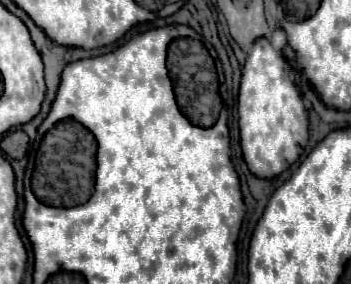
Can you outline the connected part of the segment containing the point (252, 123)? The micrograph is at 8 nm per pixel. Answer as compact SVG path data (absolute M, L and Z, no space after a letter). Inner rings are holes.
M267 39L255 41L239 85L239 137L249 171L259 179L273 179L293 165L309 139L309 121L301 95L289 79L289 69L279 51ZM295 137L295 143L293 143Z

